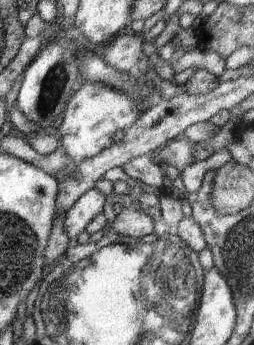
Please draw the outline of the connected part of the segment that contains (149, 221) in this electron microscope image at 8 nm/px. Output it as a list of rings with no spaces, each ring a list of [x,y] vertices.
[[[135,206],[123,208],[114,221],[109,224],[108,229],[129,240],[140,239],[144,235],[155,233],[153,219]]]

